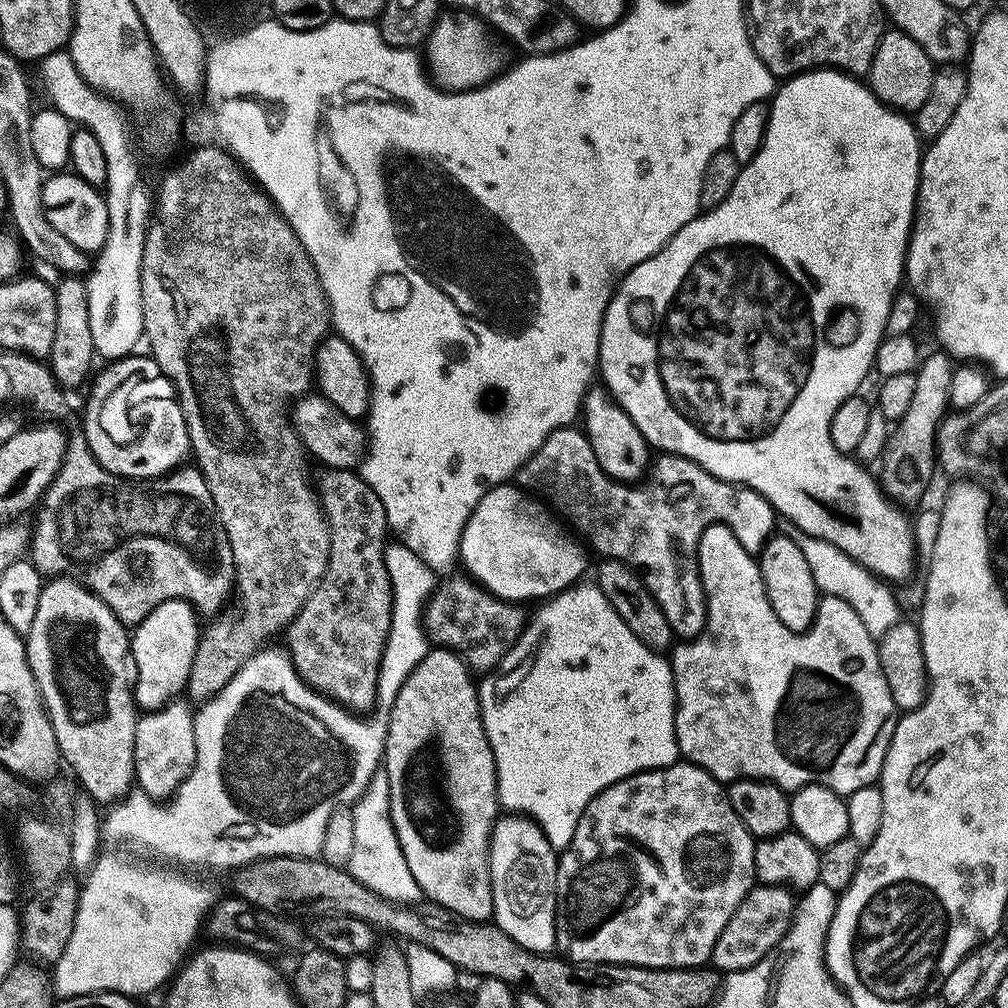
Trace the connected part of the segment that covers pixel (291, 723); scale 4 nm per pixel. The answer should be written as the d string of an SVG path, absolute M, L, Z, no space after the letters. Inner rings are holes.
M261 650L251 662L218 694L213 700L199 709L196 719L197 762L188 779L181 785L167 802L157 802L141 790L136 790L127 798L119 801L111 809L112 812L103 821L103 839L109 844L133 844L136 848L145 848L152 856L160 860L173 860L176 864L193 864L196 868L217 868L220 872L228 872L231 868L243 869L258 860L271 860L274 856L293 856L310 860L319 857L326 842L326 826L330 826L330 818L340 807L357 805L367 794L376 773L381 771L384 759L384 744L388 741L388 722L382 715L371 718L357 718L347 708L331 701L327 696L315 692L308 683L296 673L296 666L287 651L268 652Z

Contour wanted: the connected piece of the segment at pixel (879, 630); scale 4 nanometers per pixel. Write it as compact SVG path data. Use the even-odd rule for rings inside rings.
M785 523L782 528L783 535L788 536L806 554L806 562L810 562L810 570L814 574L816 585L824 596L837 596L842 602L850 602L854 610L858 610L858 618L866 622L866 630L877 638L883 638L896 624L901 623L900 604L891 587L878 576L865 570L856 560L852 560L844 552L839 552L832 544L807 536L798 526Z

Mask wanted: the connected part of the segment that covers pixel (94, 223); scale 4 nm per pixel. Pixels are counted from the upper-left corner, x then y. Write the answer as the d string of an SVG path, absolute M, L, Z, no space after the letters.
M56 174L44 182L44 206L48 221L62 238L87 254L99 254L109 247L112 235L110 204L97 189L75 174Z

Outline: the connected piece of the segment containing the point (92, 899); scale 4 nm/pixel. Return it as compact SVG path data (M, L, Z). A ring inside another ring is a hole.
M101 855L86 881L88 888L86 884L80 894L80 909L74 922L70 946L66 946L66 954L62 954L54 966L54 992L60 1000L73 1000L103 992L141 998L158 991L164 983L165 987L193 951L192 943L196 935L201 935L202 927L218 900L218 896L206 885L196 880L147 868L124 856Z

